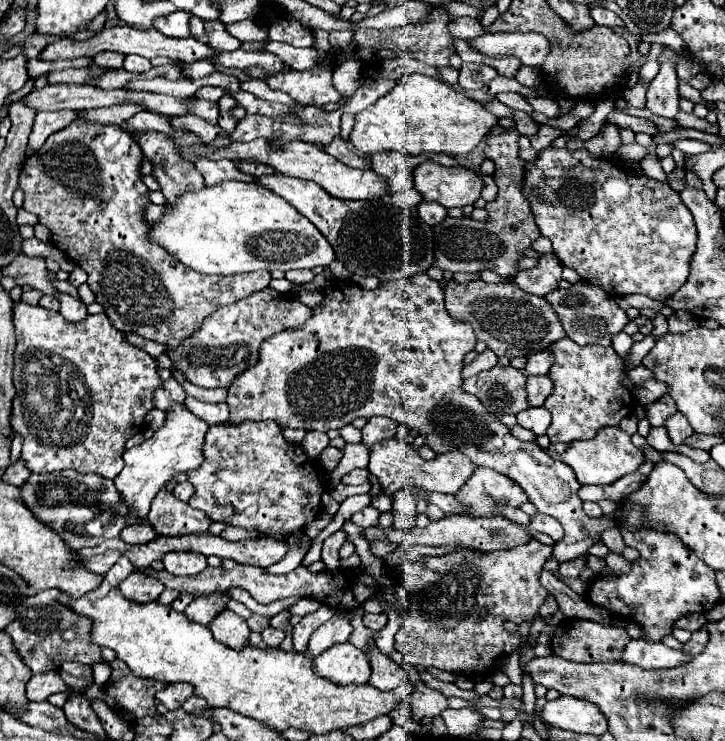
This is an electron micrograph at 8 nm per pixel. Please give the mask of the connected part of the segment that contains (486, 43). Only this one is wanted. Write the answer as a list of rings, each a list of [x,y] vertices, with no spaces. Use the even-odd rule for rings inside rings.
[[[513,32],[513,34],[483,34],[469,40],[471,48],[479,50],[479,54],[487,58],[503,58],[511,56],[521,60],[527,66],[541,66],[549,54],[547,38],[537,32]]]

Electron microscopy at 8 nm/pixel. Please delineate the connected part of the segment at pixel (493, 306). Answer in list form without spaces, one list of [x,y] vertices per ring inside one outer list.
[[[451,280],[445,284],[443,290],[449,316],[471,324],[475,338],[497,356],[531,356],[535,352],[547,350],[557,340],[565,338],[563,326],[559,324],[559,318],[555,316],[551,304],[547,304],[543,296],[521,290],[515,282],[489,284],[483,280],[475,280],[469,284],[457,284]]]

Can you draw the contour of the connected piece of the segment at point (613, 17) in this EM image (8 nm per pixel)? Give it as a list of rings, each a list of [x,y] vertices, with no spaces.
[[[595,6],[595,8],[591,8],[591,18],[593,18],[595,24],[599,24],[599,26],[609,26],[609,28],[623,26],[623,20],[621,20],[615,12],[611,12],[609,8],[605,8],[605,6]]]

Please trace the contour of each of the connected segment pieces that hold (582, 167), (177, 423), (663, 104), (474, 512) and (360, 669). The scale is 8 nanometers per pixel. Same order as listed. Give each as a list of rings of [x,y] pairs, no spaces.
[[[547,148],[539,154],[537,162],[527,164],[525,172],[529,172],[525,184],[531,184],[531,188],[525,190],[533,190],[527,192],[527,196],[533,196],[533,212],[541,234],[553,242],[553,252],[561,264],[579,272],[585,282],[603,288],[611,296],[645,294],[661,302],[683,286],[689,276],[691,256],[695,254],[697,230],[689,208],[669,184],[633,176],[633,172],[623,170],[623,166],[613,166],[589,156],[585,148]]]
[[[175,404],[173,410],[167,412],[167,422],[161,430],[157,430],[143,444],[131,450],[125,450],[123,454],[125,468],[113,478],[113,484],[117,492],[121,494],[129,510],[129,516],[135,514],[139,520],[147,518],[151,500],[157,496],[159,490],[165,488],[167,482],[171,482],[177,474],[187,474],[203,464],[201,448],[203,448],[207,430],[209,430],[207,422],[203,422],[201,418],[195,418],[195,414],[191,414],[185,406]]]
[[[663,62],[659,74],[647,88],[647,110],[653,114],[673,118],[679,112],[679,94],[677,94],[677,72],[673,62]]]
[[[475,468],[473,476],[455,494],[455,498],[463,504],[465,514],[475,518],[491,518],[501,514],[501,506],[519,508],[523,502],[527,502],[527,496],[519,484],[489,468]]]
[[[349,642],[335,644],[319,656],[313,656],[313,670],[317,676],[333,680],[339,686],[367,684],[371,676],[367,656]]]

